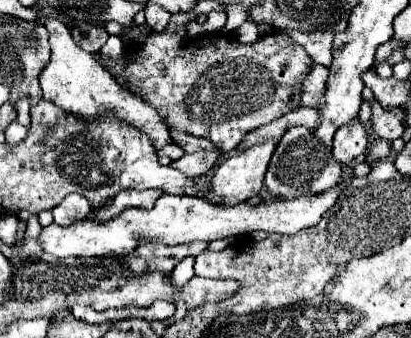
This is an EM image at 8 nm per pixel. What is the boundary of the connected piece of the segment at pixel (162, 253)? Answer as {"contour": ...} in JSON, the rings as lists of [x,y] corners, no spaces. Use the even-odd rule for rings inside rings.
{"contour":[[[193,242],[193,244],[181,244],[181,246],[141,244],[123,260],[135,274],[153,272],[153,270],[169,274],[185,256],[199,256],[205,248],[207,248],[205,242]]]}

